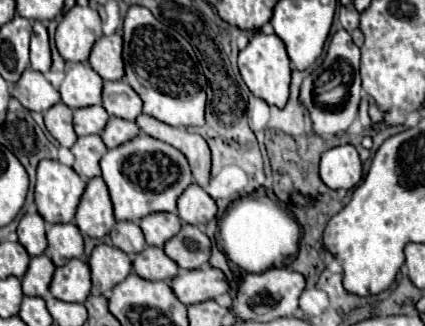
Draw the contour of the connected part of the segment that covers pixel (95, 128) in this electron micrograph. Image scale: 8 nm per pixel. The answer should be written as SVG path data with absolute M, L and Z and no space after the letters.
M87 106L73 112L73 124L75 124L77 136L101 134L107 120L109 120L109 114L103 106Z

